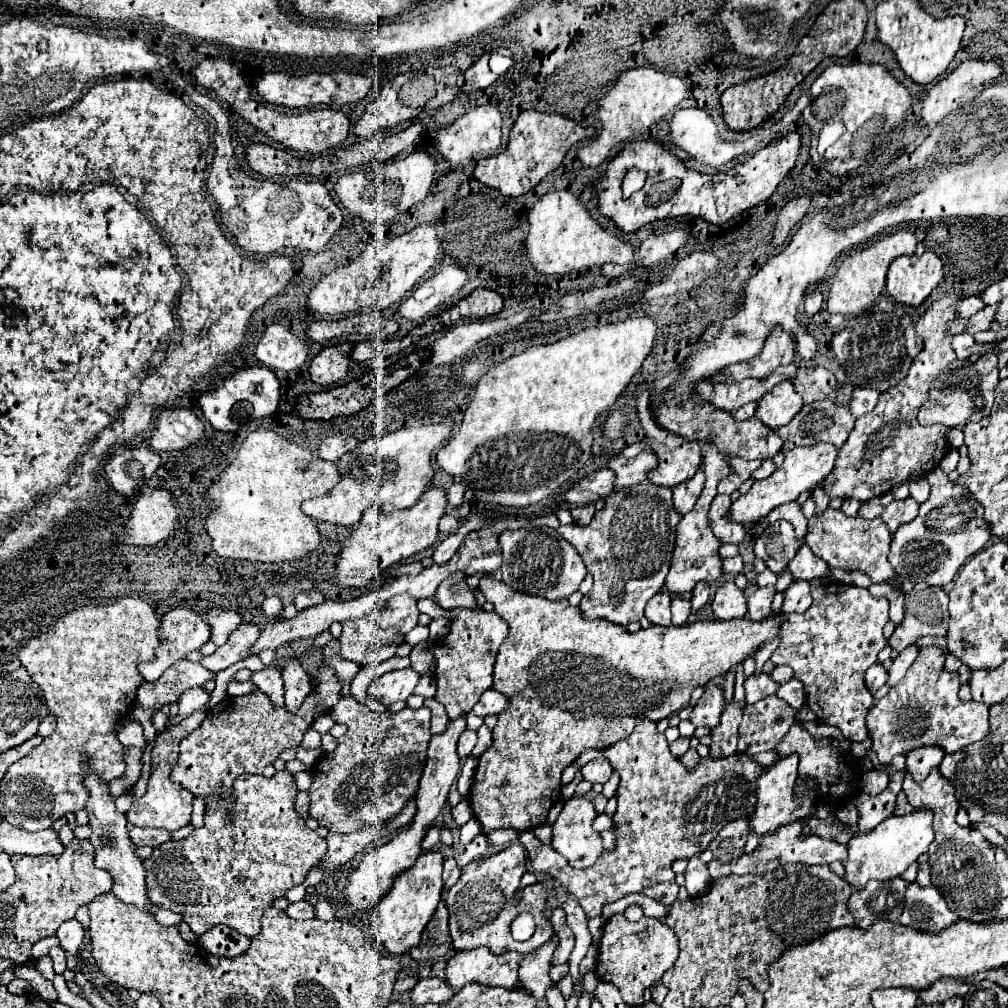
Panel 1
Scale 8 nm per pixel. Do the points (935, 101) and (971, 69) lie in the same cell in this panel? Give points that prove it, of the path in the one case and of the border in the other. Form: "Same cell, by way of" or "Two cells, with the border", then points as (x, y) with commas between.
Same cell, by way of (934, 98)

